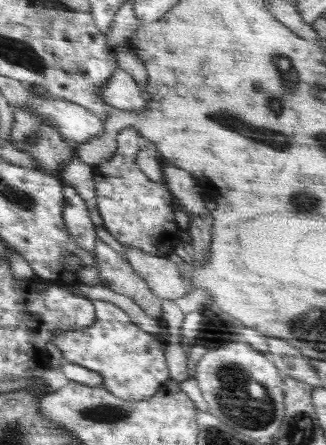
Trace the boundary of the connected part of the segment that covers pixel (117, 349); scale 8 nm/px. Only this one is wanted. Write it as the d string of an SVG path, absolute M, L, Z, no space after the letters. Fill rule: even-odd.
M93 300L92 304L96 311L96 320L93 324L81 329L57 330L53 344L61 350L64 362L79 364L98 372L103 379L102 385L123 400L140 401L151 398L170 379L166 365L165 338L145 332L116 304L103 300Z

